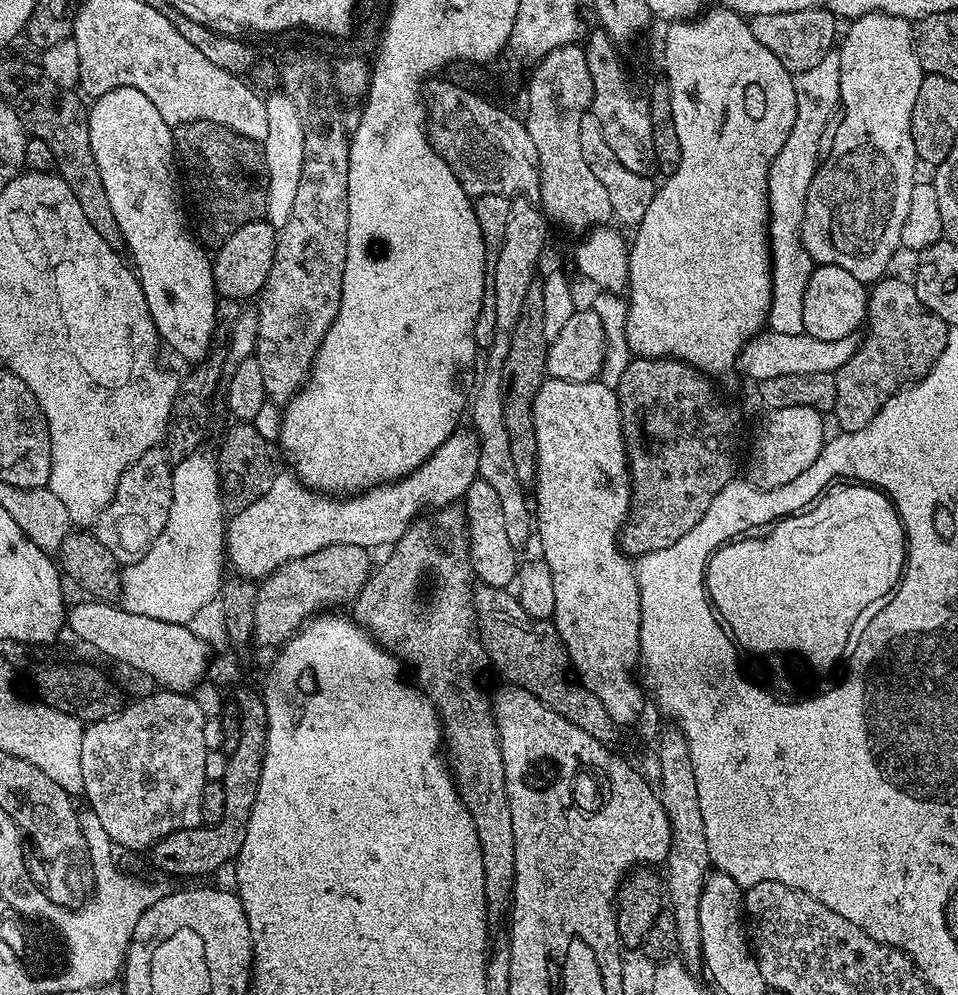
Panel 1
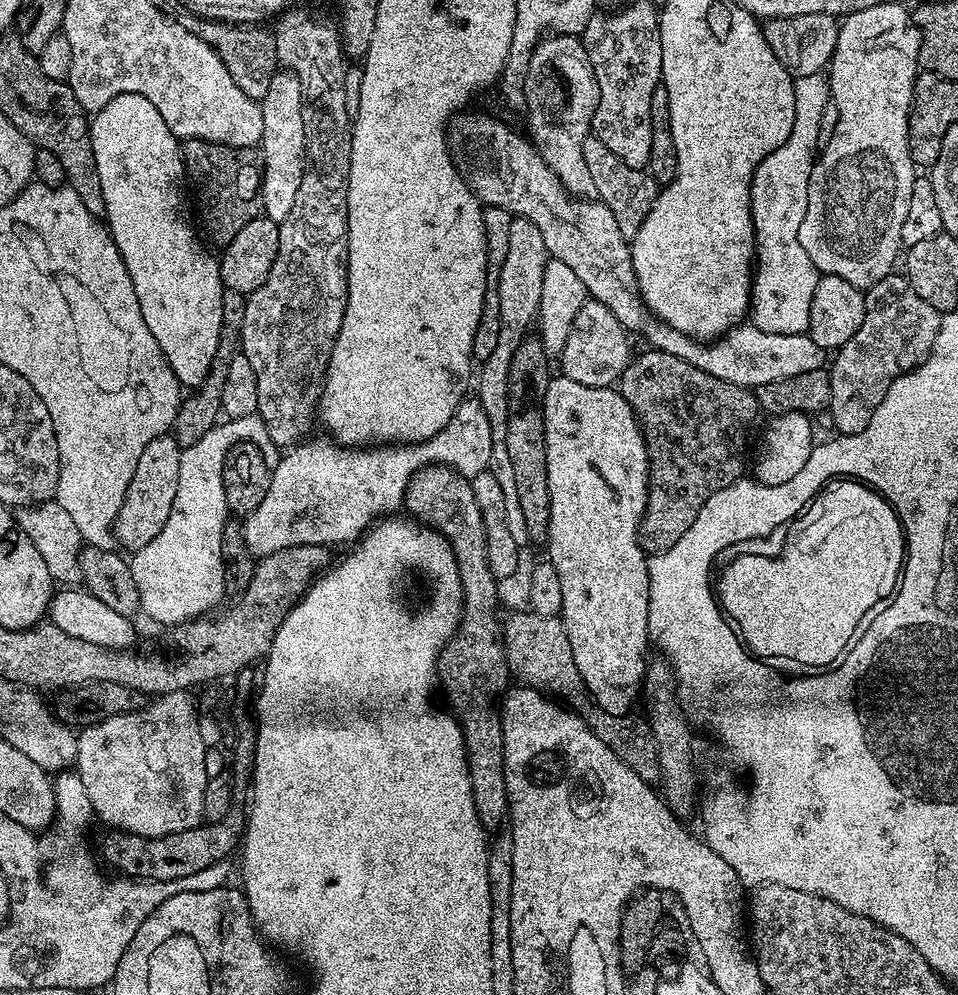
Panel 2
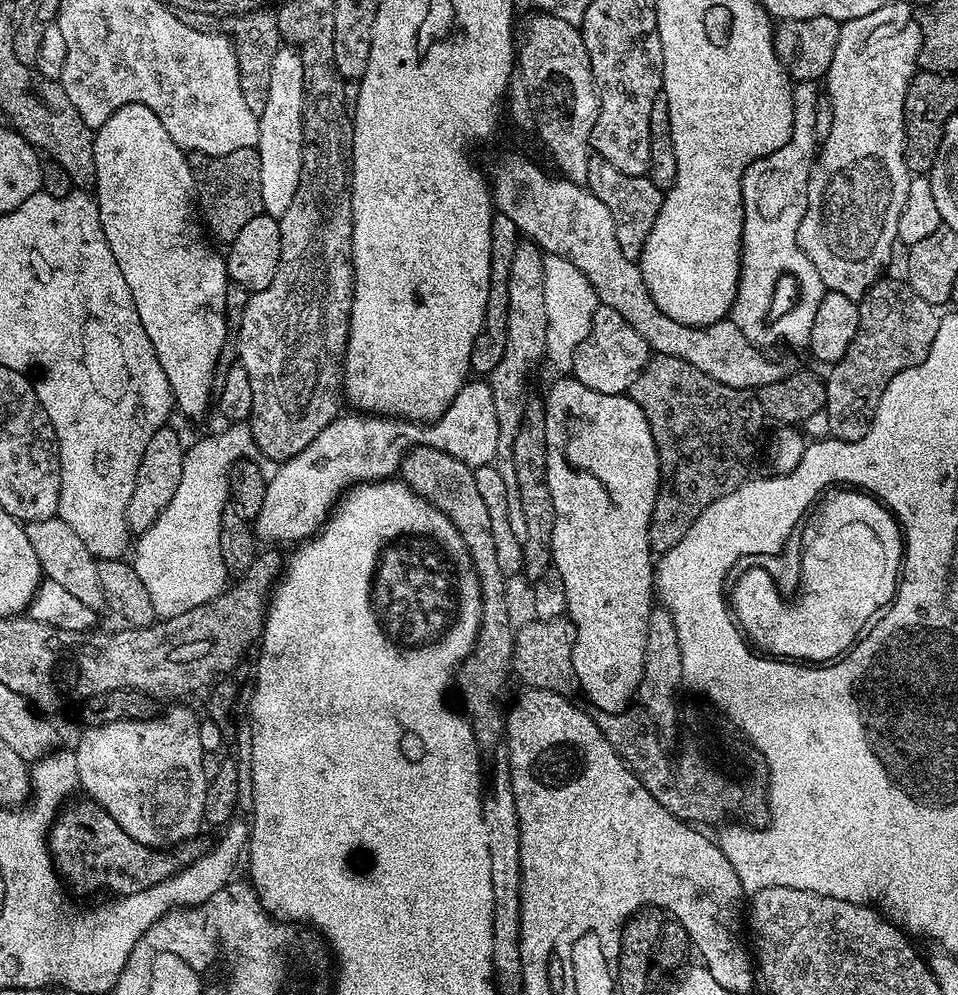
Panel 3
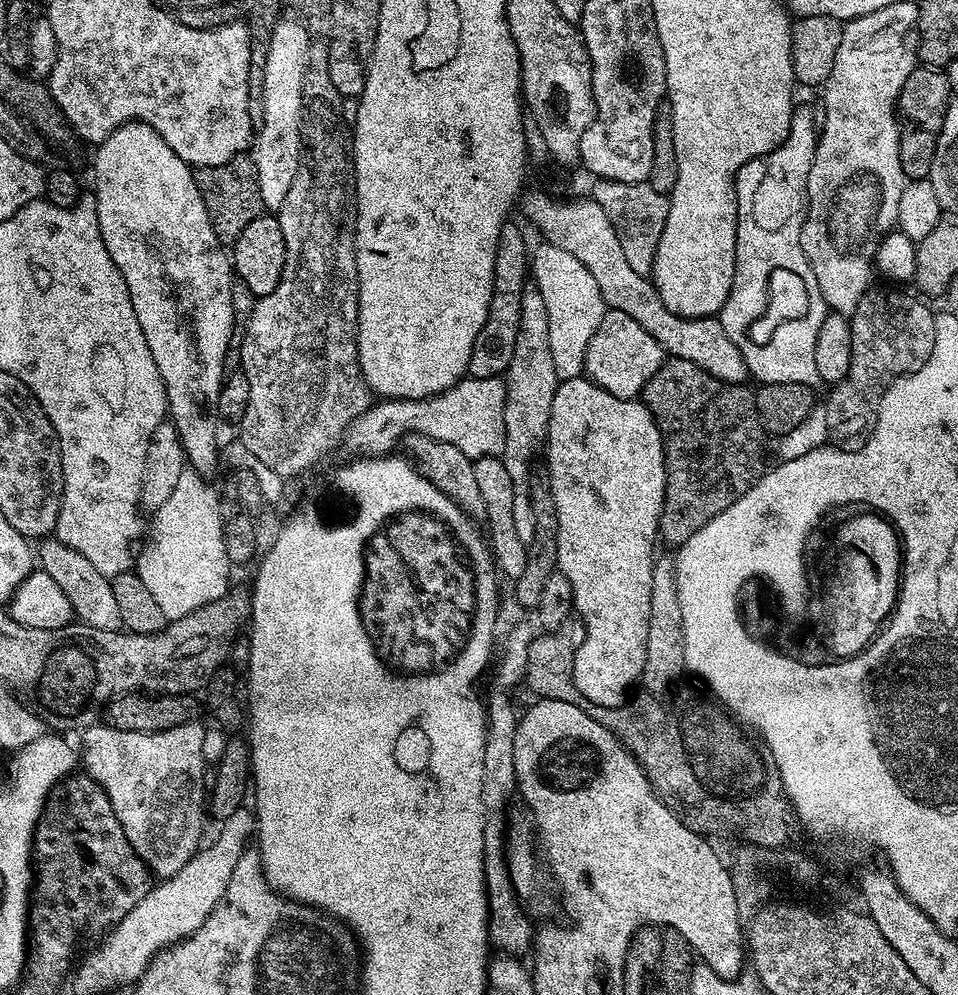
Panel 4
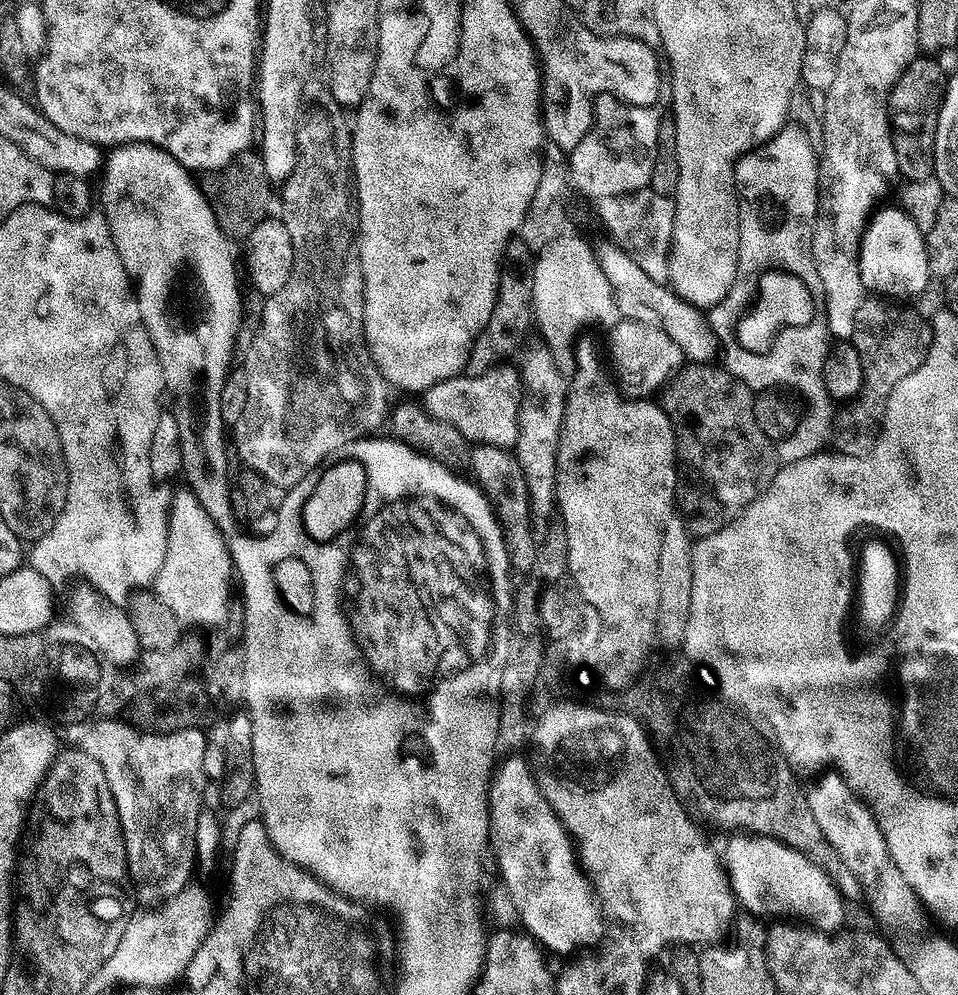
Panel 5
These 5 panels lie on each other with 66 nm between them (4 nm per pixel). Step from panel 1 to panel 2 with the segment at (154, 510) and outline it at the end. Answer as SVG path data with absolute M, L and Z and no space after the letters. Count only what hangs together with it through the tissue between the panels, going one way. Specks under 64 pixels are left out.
M172 434L154 438L150 446L138 458L138 470L134 470L134 478L130 478L130 486L126 490L126 498L118 510L114 525L114 540L121 549L135 550L154 542L158 530L166 526L166 518L170 518L170 510L174 506L174 494L178 494L178 462L182 449Z

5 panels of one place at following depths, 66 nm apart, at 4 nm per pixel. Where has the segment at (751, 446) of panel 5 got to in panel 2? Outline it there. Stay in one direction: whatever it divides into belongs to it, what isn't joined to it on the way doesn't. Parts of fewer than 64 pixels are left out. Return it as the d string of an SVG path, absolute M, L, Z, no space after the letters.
M644 350L644 353L639 356L640 353L628 361L626 370L621 374L618 381L618 390L622 394L622 398L626 398L630 410L634 410L636 420L640 423L640 432L644 435L646 442L646 450L648 451L648 497L646 498L644 517L640 520L640 544L644 547L645 553L657 554L670 550L670 546L674 546L674 542L678 542L678 538L682 538L686 534L686 530L690 530L690 526L694 526L694 518L698 518L698 512L702 510L702 506L706 506L710 494L723 492L726 486L730 486L735 480L739 480L745 475L744 459L747 456L749 459L750 456L750 450L748 454L748 431L751 430L756 416L758 417L758 405L753 389L734 386L734 382L722 382L722 378L714 378L714 374L706 374L706 370L698 370L698 366L690 366L690 362L682 362L682 358L674 358L674 354Z

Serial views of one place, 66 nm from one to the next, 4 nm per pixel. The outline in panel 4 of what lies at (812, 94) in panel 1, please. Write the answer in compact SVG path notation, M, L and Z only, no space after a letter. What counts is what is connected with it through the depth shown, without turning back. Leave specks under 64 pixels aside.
M793 107L792 125L786 139L774 151L746 162L736 175L736 277L718 319L730 342L738 346L751 379L760 384L811 385L820 380L814 366L814 342L818 342L818 330L822 330L822 322L830 314L830 309L822 298L822 290L818 290L818 278L814 278L814 270L810 270L810 262L806 262L806 254L800 245L808 175L816 157L817 139L818 130L814 126L811 107Z

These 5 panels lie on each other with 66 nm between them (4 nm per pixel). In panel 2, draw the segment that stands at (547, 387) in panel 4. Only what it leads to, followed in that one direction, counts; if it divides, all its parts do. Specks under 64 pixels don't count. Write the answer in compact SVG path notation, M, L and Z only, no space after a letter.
M513 218L510 222L510 247L506 253L506 262L502 262L502 270L498 276L498 346L490 358L486 358L478 368L478 384L480 380L480 393L478 399L482 410L486 410L486 418L490 418L492 431L492 449L488 471L498 478L502 485L502 495L506 498L506 523L510 525L510 534L514 542L521 546L529 543L526 534L526 518L522 518L522 506L518 506L518 493L514 487L514 469L506 451L506 422L508 421L508 379L510 378L511 359L514 352L529 335L528 328L537 323L542 302L542 274L546 274L549 262L546 242L538 231L534 222Z

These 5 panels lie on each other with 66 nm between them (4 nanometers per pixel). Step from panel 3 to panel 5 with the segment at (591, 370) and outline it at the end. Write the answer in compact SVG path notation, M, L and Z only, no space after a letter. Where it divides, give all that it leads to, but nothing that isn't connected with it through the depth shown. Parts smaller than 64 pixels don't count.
M621 318L613 328L607 329L606 336L608 360L612 363L611 375L621 396L629 400L651 397L671 380L685 363L682 350L678 350L678 346L674 346L674 342L658 326Z

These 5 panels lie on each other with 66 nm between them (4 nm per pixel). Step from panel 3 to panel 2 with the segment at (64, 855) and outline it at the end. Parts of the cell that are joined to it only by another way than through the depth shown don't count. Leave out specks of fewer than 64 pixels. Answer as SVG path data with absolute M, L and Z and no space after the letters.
M234 806L226 818L222 818L217 824L208 824L190 830L182 830L174 834L165 836L132 836L128 832L119 830L109 831L108 837L104 840L104 856L117 868L117 873L123 874L138 881L147 880L172 880L186 877L186 875L195 874L200 870L205 870L208 866L214 866L215 863L222 863L229 859L228 855L232 851L235 853L241 847L242 837L246 827L246 812L240 806Z

